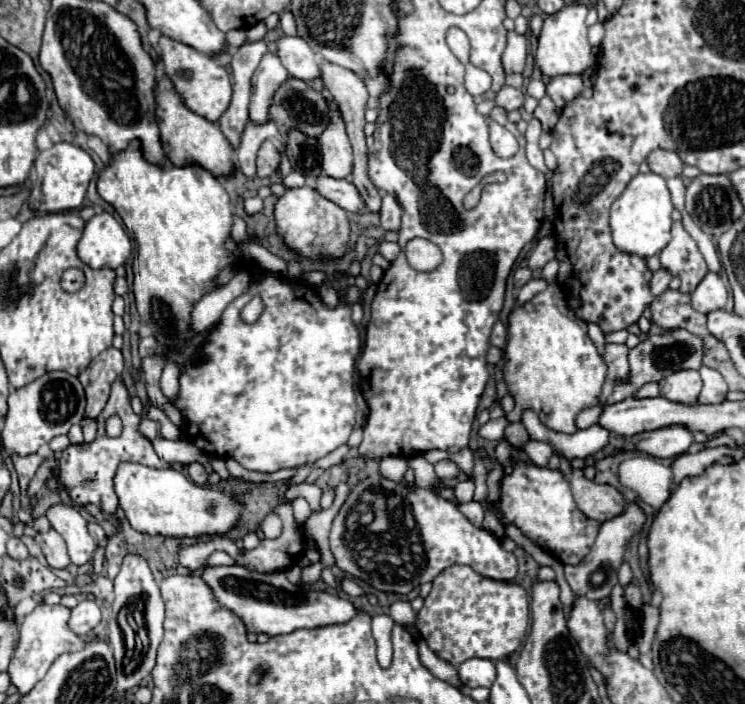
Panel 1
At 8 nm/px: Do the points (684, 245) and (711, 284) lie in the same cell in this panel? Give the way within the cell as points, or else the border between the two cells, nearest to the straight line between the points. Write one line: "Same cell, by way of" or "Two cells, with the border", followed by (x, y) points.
Two cells, with the border (690, 295), (694, 292), (694, 289), (697, 289), (697, 286), (701, 283), (701, 280), (703, 280), (703, 278), (705, 278), (705, 276), (710, 271)

